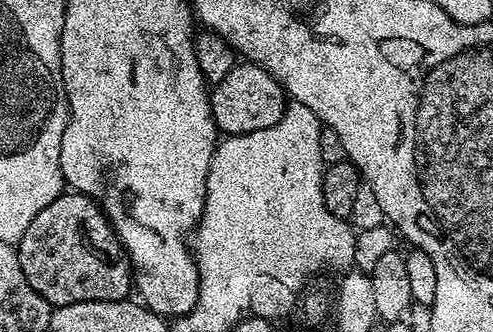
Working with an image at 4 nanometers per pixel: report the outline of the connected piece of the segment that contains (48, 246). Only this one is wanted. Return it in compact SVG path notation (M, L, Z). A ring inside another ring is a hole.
M62 193L58 199L51 201L47 209L39 209L35 213L31 225L27 225L27 233L16 243L19 269L23 269L23 277L31 284L31 289L48 301L50 308L91 301L128 300L135 287L133 266L125 246L113 232L113 226L101 210L99 204L85 195Z

